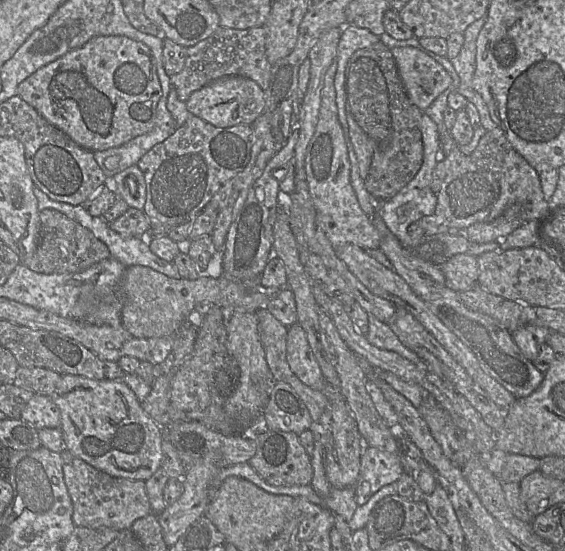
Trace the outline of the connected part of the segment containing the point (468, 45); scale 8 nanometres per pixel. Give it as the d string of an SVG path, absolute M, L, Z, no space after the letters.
M486 16L474 21L463 32L464 44L457 57L451 59L451 63L460 78L460 91L471 91L481 97L472 88L472 80L476 70L476 41L478 35L486 22Z

